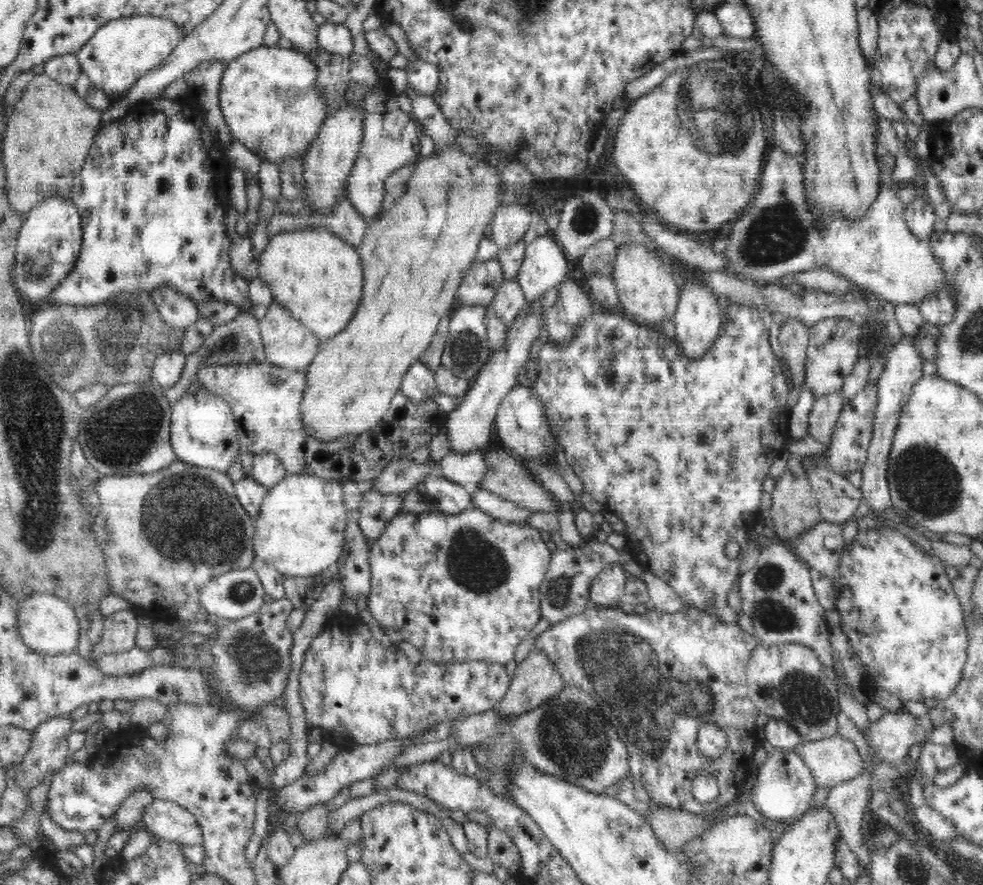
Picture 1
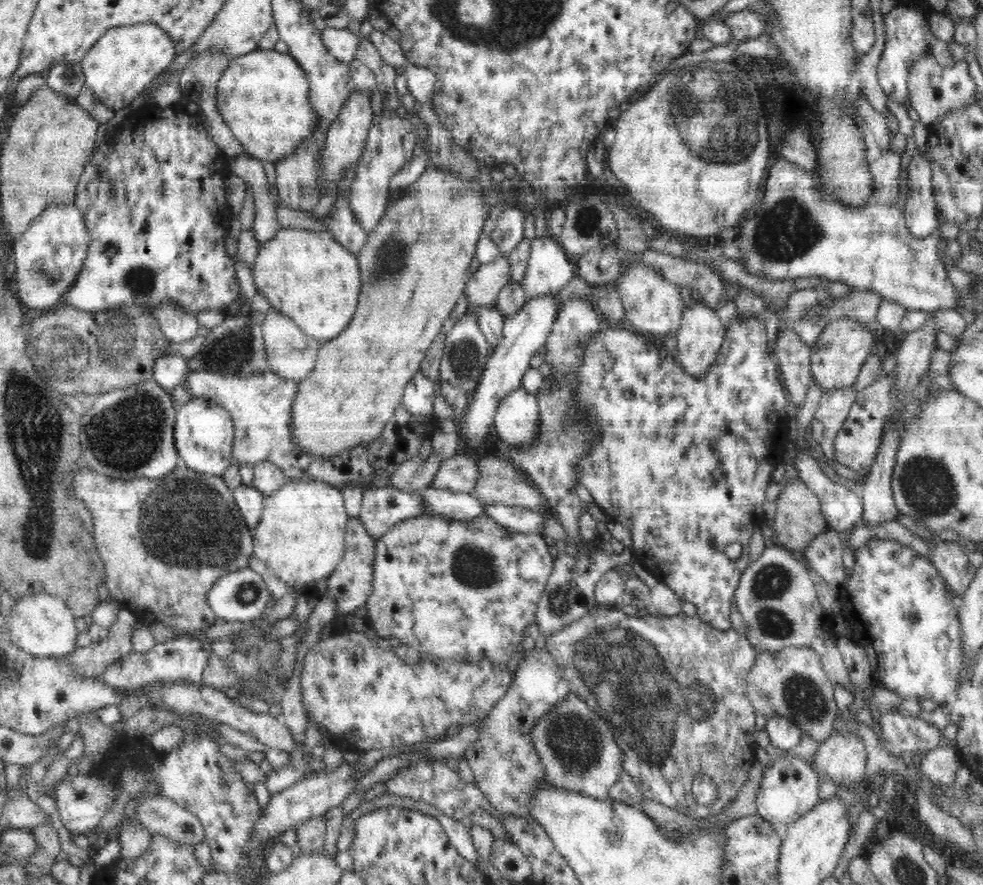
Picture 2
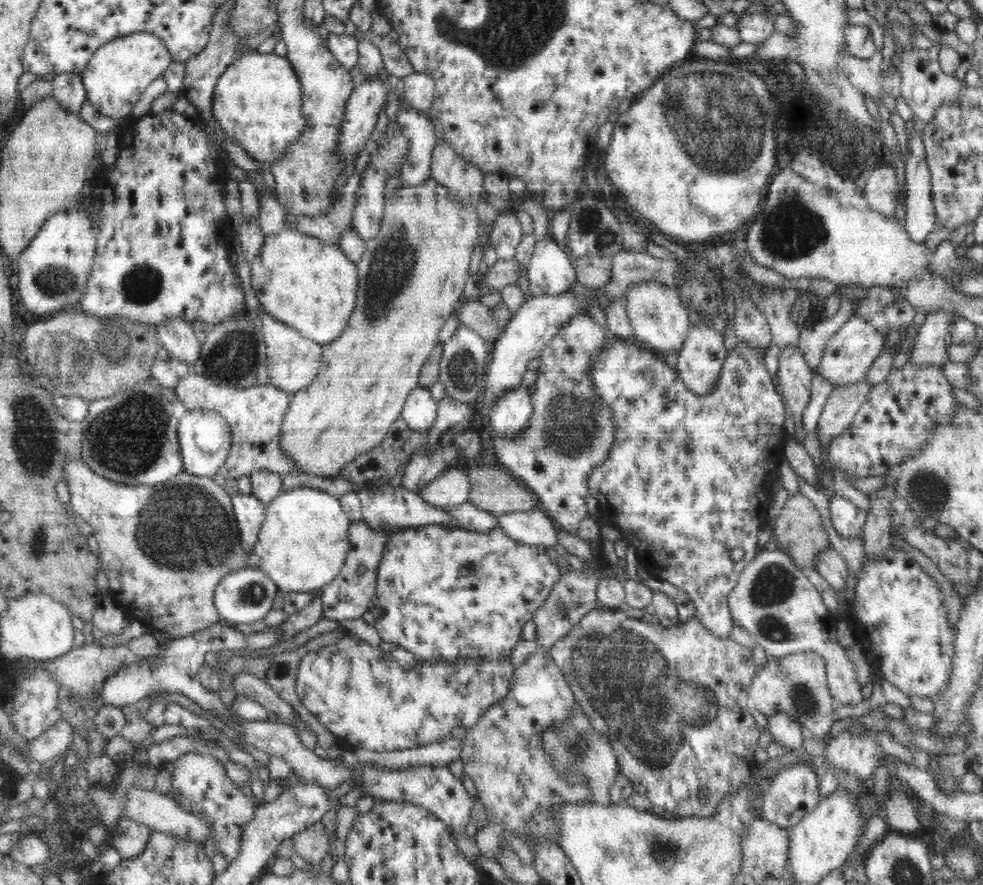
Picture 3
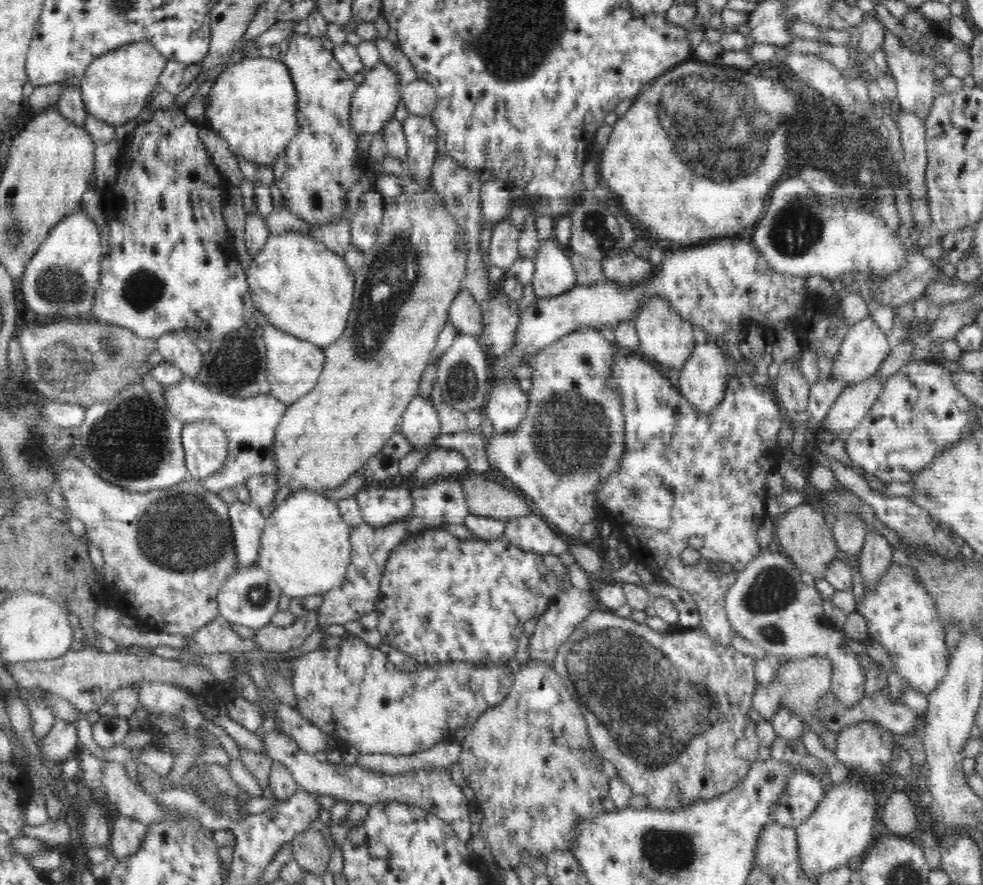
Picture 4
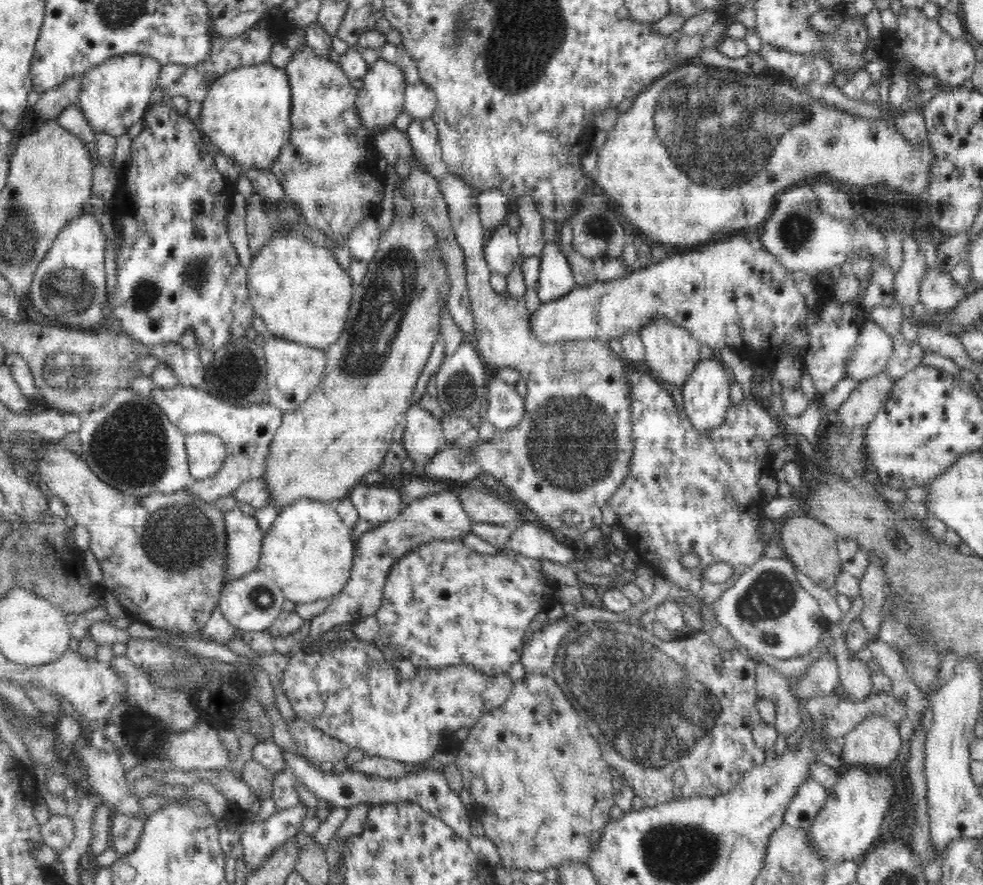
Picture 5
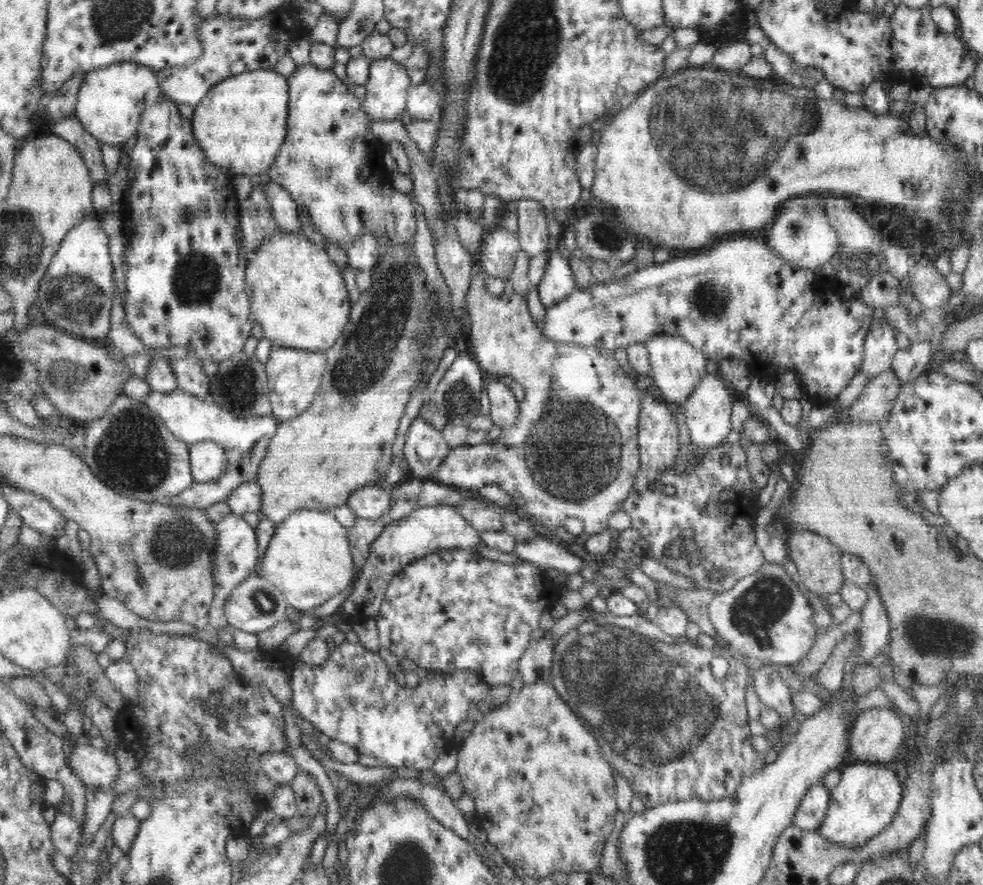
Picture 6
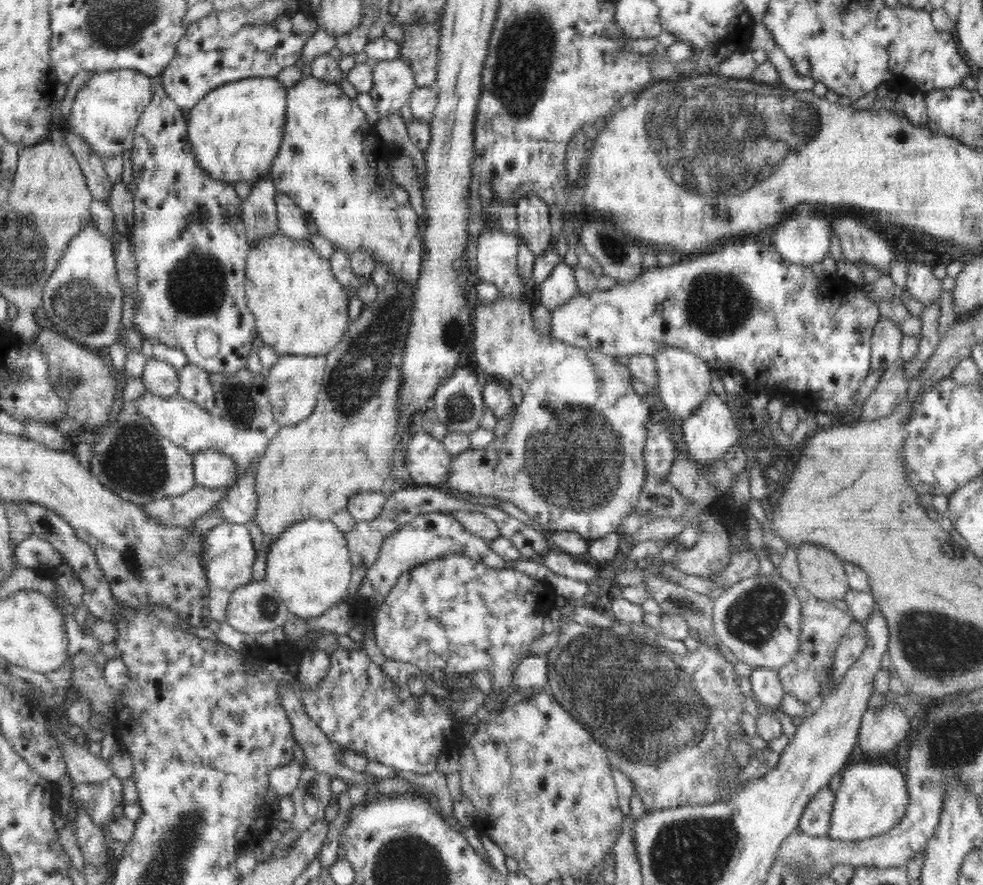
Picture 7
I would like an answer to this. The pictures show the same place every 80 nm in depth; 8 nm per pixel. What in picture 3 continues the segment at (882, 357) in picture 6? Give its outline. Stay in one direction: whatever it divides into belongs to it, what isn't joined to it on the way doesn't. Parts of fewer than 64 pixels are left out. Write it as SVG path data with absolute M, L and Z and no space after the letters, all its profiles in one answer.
M861 316L850 317L825 343L817 374L833 384L834 388L864 380L874 360L888 345L884 341L884 333L877 331L870 321Z

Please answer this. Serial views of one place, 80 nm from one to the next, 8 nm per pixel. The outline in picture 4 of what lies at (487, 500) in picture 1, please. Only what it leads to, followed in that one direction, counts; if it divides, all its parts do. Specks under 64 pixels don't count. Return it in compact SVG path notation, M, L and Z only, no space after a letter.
M533 511L521 517L512 517L505 522L504 537L510 544L524 551L538 553L542 556L552 553L556 556L569 552L569 543L556 534L544 517Z

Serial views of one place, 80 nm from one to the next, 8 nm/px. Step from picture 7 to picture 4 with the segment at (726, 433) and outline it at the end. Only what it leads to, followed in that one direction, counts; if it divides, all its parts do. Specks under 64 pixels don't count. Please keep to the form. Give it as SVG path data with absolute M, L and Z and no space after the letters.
M707 338L705 343L696 343L693 346L692 354L681 368L678 380L679 392L696 411L704 415L717 407L717 404L724 399L724 392L728 388L727 378L730 374L730 364L726 358L727 355L722 353L722 348L716 341Z

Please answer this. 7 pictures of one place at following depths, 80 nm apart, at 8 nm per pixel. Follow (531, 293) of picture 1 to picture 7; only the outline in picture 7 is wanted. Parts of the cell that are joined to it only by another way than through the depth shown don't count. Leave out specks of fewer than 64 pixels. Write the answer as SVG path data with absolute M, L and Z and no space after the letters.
M563 260L536 287L534 295L539 303L543 304L549 311L553 311L578 293L579 288L577 287L573 268L564 263Z

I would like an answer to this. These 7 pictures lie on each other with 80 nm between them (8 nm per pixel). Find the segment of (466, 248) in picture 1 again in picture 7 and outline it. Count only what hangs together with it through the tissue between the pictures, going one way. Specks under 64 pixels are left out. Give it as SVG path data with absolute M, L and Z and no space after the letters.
M388 272L388 279L384 287L377 288L376 300L369 306L363 307L360 315L352 321L340 342L336 344L330 352L325 354L327 363L325 366L324 382L318 393L316 406L307 419L301 420L298 424L292 426L279 427L275 435L271 435L272 439L266 447L265 453L255 465L256 478L255 489L258 495L258 508L252 522L260 527L260 531L264 533L265 538L271 536L274 542L285 528L291 526L296 521L307 519L308 517L316 517L318 520L331 520L332 516L341 510L347 508L348 499L361 492L383 492L390 494L396 491L399 486L391 477L391 462L394 457L394 449L396 438L399 432L400 419L400 387L403 386L402 378L402 358L404 356L404 348L406 347L406 338L408 338L408 328L410 328L410 318L412 318L412 304L414 304L414 286L402 285L396 279L396 273Z

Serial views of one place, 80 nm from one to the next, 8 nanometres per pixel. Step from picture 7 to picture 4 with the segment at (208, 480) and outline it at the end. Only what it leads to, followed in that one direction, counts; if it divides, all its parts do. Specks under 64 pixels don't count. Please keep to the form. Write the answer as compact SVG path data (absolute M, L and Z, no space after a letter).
M186 423L181 430L181 443L189 476L198 482L218 472L228 456L228 437L216 423Z

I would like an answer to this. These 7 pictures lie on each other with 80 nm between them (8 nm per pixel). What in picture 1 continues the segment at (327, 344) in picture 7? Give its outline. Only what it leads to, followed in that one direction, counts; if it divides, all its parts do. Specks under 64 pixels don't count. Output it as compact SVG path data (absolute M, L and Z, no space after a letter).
M326 227L286 230L271 236L252 272L266 282L273 300L288 309L320 340L342 331L362 298L364 274L357 248Z

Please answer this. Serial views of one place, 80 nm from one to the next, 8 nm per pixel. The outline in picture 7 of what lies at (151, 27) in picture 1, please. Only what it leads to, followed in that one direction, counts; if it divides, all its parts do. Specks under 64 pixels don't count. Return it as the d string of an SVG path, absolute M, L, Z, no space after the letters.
M130 68L94 72L76 93L70 117L64 127L79 134L102 160L110 155L122 155L133 148L139 119L152 100L151 79Z

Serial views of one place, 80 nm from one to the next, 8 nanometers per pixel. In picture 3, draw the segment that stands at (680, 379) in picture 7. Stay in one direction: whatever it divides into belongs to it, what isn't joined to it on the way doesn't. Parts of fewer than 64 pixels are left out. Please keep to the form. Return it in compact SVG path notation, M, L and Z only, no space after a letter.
M654 280L640 281L626 289L623 303L634 329L636 346L642 345L662 357L670 354L672 350L679 354L691 325L688 311L682 305L675 287L667 287Z

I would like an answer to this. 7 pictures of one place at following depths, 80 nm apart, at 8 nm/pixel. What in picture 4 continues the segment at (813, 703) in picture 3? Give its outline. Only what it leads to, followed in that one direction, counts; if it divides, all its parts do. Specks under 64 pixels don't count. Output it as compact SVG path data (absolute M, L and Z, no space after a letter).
M798 657L779 666L776 676L767 685L757 684L752 695L753 708L755 708L762 719L770 720L782 706L789 708L794 714L806 723L818 736L827 731L825 722L818 719L818 708L820 698L829 692L831 687L832 663L827 657Z

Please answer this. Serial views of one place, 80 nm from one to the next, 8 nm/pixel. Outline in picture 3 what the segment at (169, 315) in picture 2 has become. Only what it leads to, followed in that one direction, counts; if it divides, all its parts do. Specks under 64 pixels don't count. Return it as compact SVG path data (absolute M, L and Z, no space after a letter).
M170 317L157 326L162 347L170 358L184 361L190 367L199 359L203 345L196 339L196 332L190 321L180 317Z

